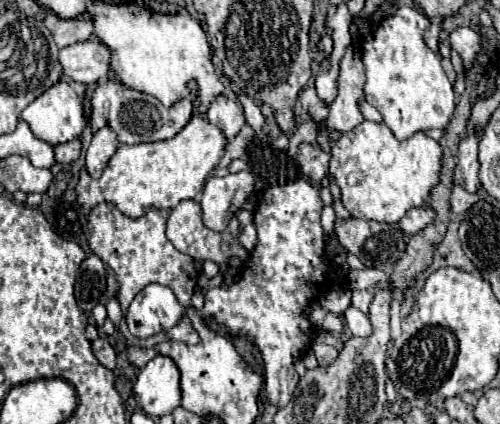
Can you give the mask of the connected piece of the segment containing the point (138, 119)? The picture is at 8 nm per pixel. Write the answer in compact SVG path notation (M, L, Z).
M106 80L106 82L98 84L92 94L90 126L92 126L92 132L98 132L100 128L110 126L118 134L120 142L140 144L140 142L156 142L156 140L172 138L186 126L190 116L192 116L190 100L178 100L174 106L166 108L150 94L132 90L118 80Z

